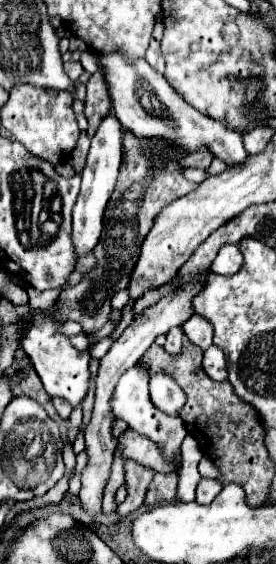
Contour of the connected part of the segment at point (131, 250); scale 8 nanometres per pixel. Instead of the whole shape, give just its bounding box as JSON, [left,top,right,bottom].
[49,130,198,336]

